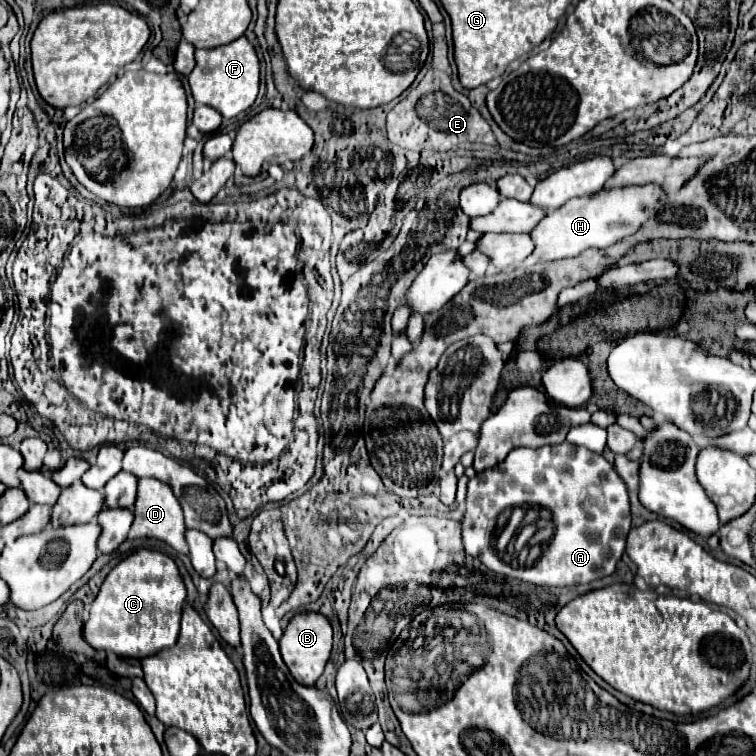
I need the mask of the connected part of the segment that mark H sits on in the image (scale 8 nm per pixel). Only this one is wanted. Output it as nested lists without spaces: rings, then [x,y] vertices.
[[[659,184],[603,188],[591,196],[573,198],[561,208],[547,214],[533,230],[533,260],[561,260],[577,256],[587,248],[607,248],[625,236],[635,234],[657,210],[663,190]]]

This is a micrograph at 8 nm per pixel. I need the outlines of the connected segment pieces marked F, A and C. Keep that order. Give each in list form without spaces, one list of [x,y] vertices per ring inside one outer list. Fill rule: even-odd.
[[[245,36],[225,46],[197,50],[195,62],[195,68],[189,74],[189,86],[197,106],[205,104],[219,110],[223,118],[235,118],[255,102],[259,92],[259,58],[255,54],[253,44]]]
[[[569,442],[551,444],[535,450],[515,448],[515,452],[507,454],[503,464],[497,464],[487,472],[479,472],[475,478],[469,480],[467,512],[463,518],[465,550],[471,556],[479,558],[493,572],[507,578],[519,578],[537,586],[575,586],[575,584],[587,584],[587,582],[599,580],[603,576],[609,576],[615,570],[617,562],[625,552],[629,532],[631,532],[631,502],[629,502],[629,494],[623,478],[617,474],[615,466],[603,454],[591,452],[587,448],[581,448]],[[523,504],[539,504],[541,508],[551,510],[555,534],[551,542],[545,546],[541,558],[531,568],[509,568],[509,564],[497,556],[497,550],[493,548],[491,538],[497,524],[497,516],[505,508],[523,506]]]
[[[141,550],[137,554],[131,554],[125,560],[121,560],[101,584],[101,590],[91,606],[91,616],[83,628],[85,640],[97,650],[111,650],[119,656],[129,656],[139,660],[157,654],[163,648],[171,648],[171,644],[175,644],[179,636],[179,620],[185,596],[187,596],[185,584],[181,580],[175,562],[169,556],[153,550]]]

